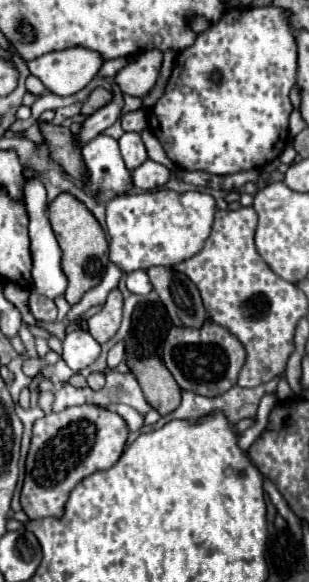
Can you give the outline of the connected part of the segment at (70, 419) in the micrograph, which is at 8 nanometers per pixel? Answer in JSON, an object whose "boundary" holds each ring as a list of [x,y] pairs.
{"boundary":[[[81,404],[65,408],[63,412],[51,412],[39,418],[33,426],[33,438],[31,448],[27,456],[27,476],[21,492],[21,504],[29,518],[45,518],[45,516],[61,516],[63,506],[71,494],[71,490],[89,474],[99,470],[109,470],[123,454],[125,442],[129,436],[127,422],[107,408],[101,408],[97,404]]]}

